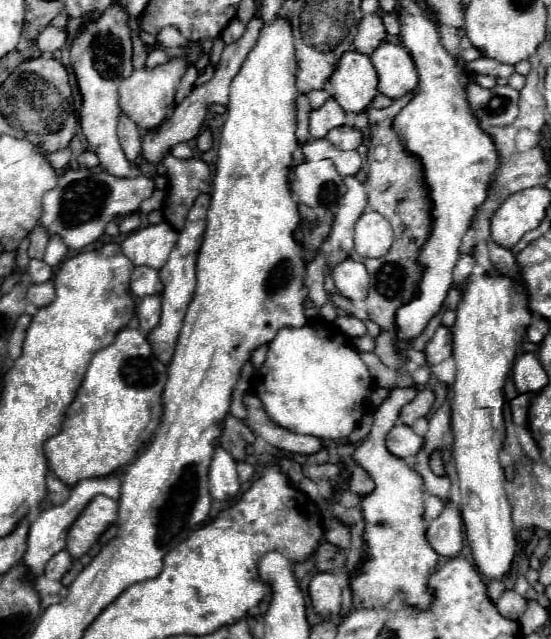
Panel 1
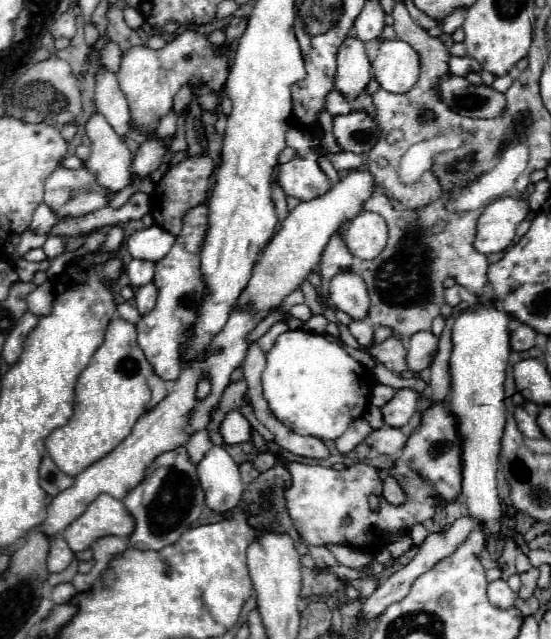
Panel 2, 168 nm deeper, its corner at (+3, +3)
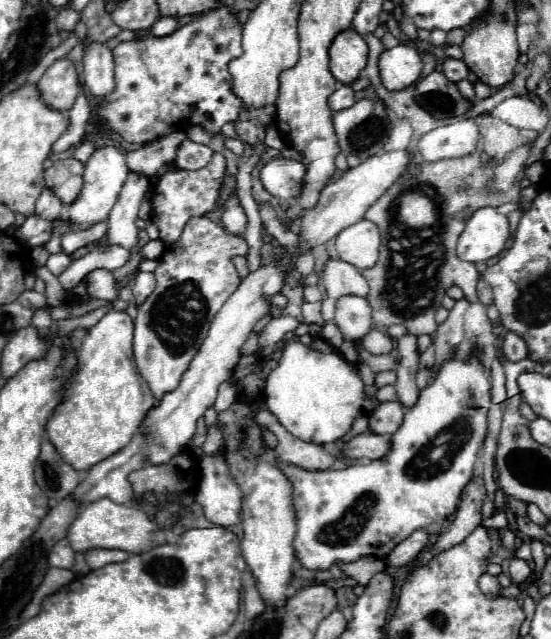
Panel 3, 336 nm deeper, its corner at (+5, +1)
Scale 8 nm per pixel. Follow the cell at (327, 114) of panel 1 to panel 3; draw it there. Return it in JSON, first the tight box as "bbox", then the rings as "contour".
{"bbox":[328,85,356,111],"contour":[[[340,85],[330,97],[328,97],[328,107],[332,111],[342,111],[342,109],[348,109],[356,103],[354,99],[354,91],[350,85]]]}

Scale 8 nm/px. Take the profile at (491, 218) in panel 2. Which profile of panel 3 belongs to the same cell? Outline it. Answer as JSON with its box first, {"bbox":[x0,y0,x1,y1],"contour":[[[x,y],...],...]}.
{"bbox":[456,207,508,263],"contour":[[[484,207],[468,219],[466,229],[458,239],[456,253],[460,259],[470,263],[488,261],[504,251],[508,237],[508,217],[498,213],[496,207]]]}

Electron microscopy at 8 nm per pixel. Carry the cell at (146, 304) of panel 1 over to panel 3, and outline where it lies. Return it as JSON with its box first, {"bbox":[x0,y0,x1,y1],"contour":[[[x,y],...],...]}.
{"bbox":[132,273,156,305],"contour":[[[138,273],[132,283],[132,293],[136,297],[136,305],[142,305],[150,297],[154,287],[156,287],[154,273]]]}

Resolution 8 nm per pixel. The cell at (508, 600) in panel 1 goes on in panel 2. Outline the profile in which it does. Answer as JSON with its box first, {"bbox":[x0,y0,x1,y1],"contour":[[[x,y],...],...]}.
{"bbox":[488,579,516,609],"contour":[[[496,579],[496,581],[490,581],[488,583],[488,599],[494,607],[500,607],[500,609],[508,609],[514,605],[516,601],[516,593],[506,585],[504,579]]]}

